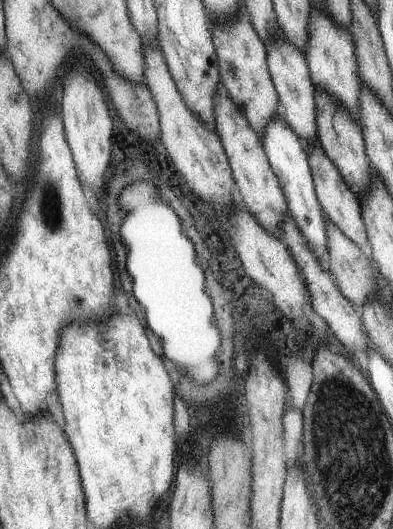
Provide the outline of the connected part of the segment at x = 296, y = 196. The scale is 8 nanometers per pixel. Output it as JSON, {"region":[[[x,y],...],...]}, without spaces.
{"region":[[[281,111],[272,122],[268,123],[266,133],[264,133],[263,146],[266,148],[271,166],[279,177],[279,182],[283,186],[283,191],[287,196],[287,213],[296,221],[300,233],[305,235],[308,245],[314,249],[318,261],[322,261],[322,255],[329,253],[327,216],[323,206],[316,195],[315,181],[312,181],[313,171],[308,165],[308,155],[304,147],[298,141],[298,134],[295,129],[283,119]]]}

